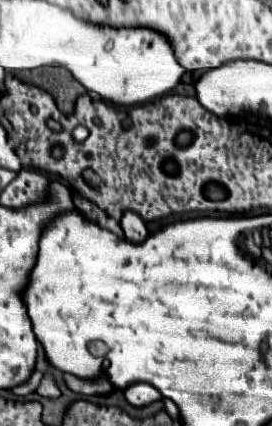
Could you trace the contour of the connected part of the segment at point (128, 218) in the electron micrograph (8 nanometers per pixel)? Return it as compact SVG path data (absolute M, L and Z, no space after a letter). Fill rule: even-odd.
M126 212L122 216L122 230L124 230L124 236L128 242L132 244L140 244L142 240L146 240L148 236L148 230L146 230L146 224L142 222L142 218L134 212Z

